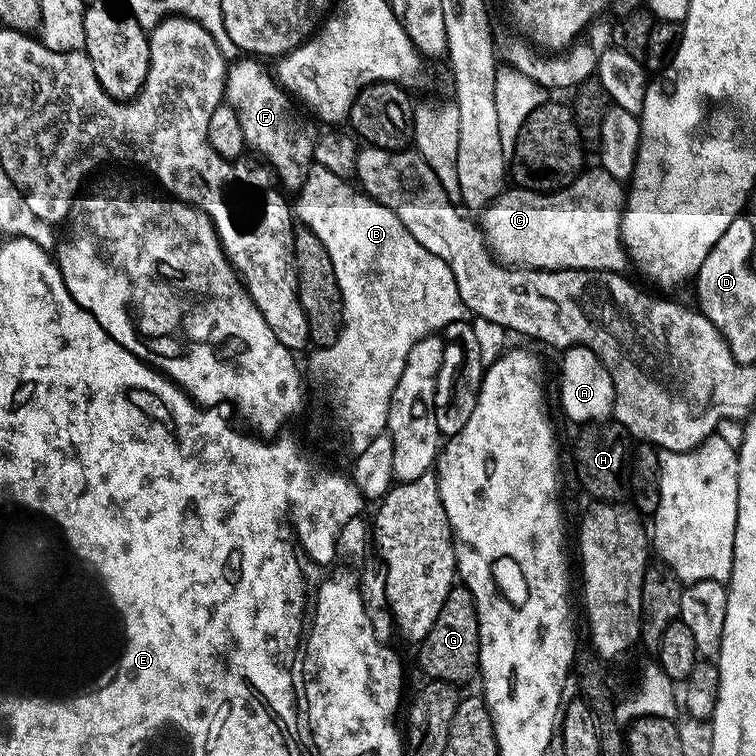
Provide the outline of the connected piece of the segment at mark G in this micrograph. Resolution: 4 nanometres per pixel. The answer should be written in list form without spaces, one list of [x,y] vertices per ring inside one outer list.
[[[453,586],[450,594],[446,594],[446,602],[442,602],[442,610],[438,610],[434,626],[430,626],[430,634],[419,641],[418,648],[420,668],[428,675],[429,681],[441,680],[463,686],[477,679],[480,671],[480,627],[476,603],[468,588]]]

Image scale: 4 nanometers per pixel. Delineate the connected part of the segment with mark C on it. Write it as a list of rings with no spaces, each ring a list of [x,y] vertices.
[[[590,168],[559,191],[547,194],[505,187],[482,212],[482,235],[489,252],[510,268],[581,268],[627,273],[630,261],[620,233],[625,189],[605,168]]]

